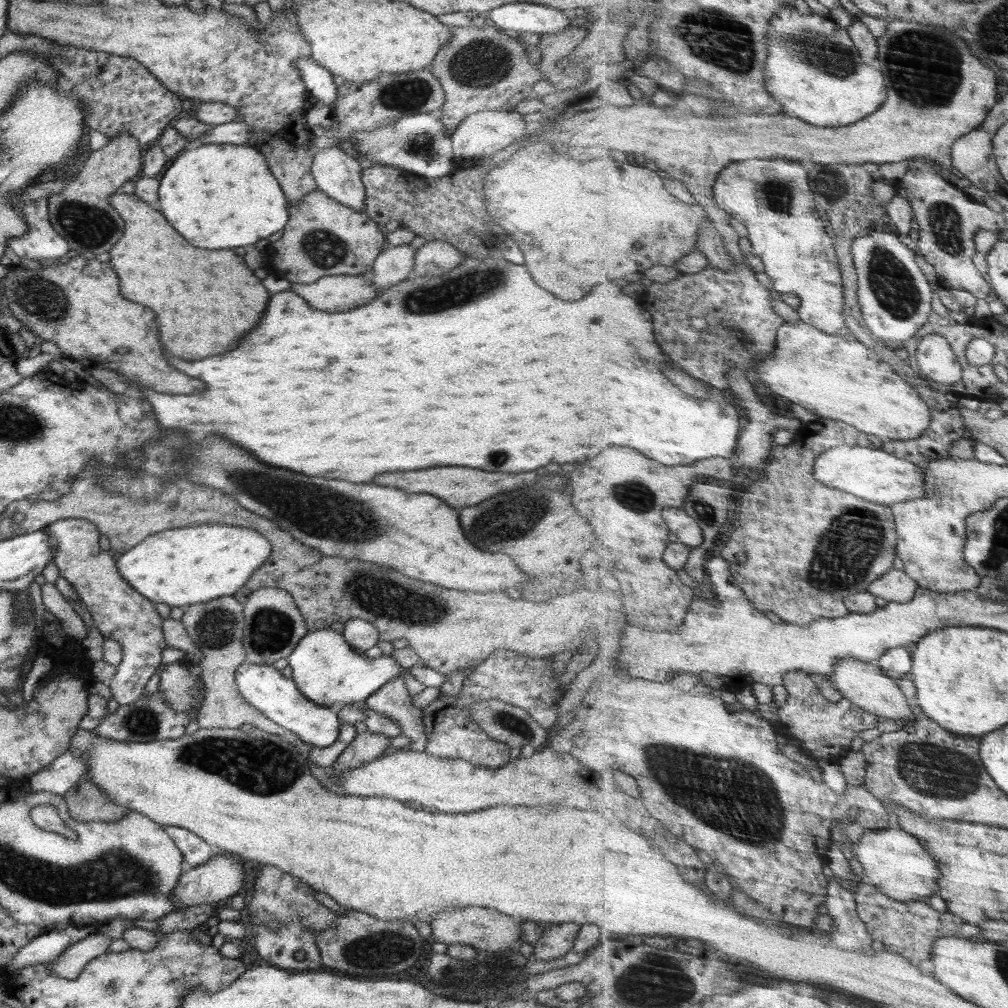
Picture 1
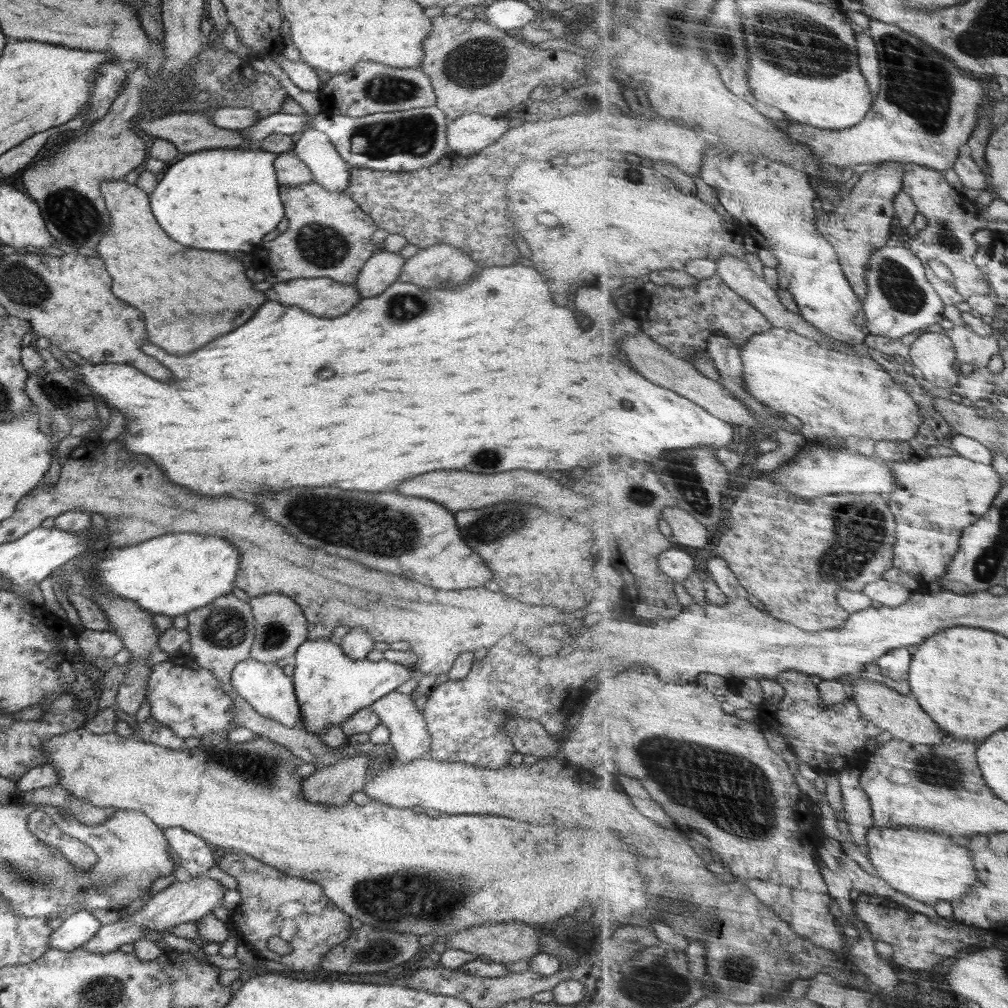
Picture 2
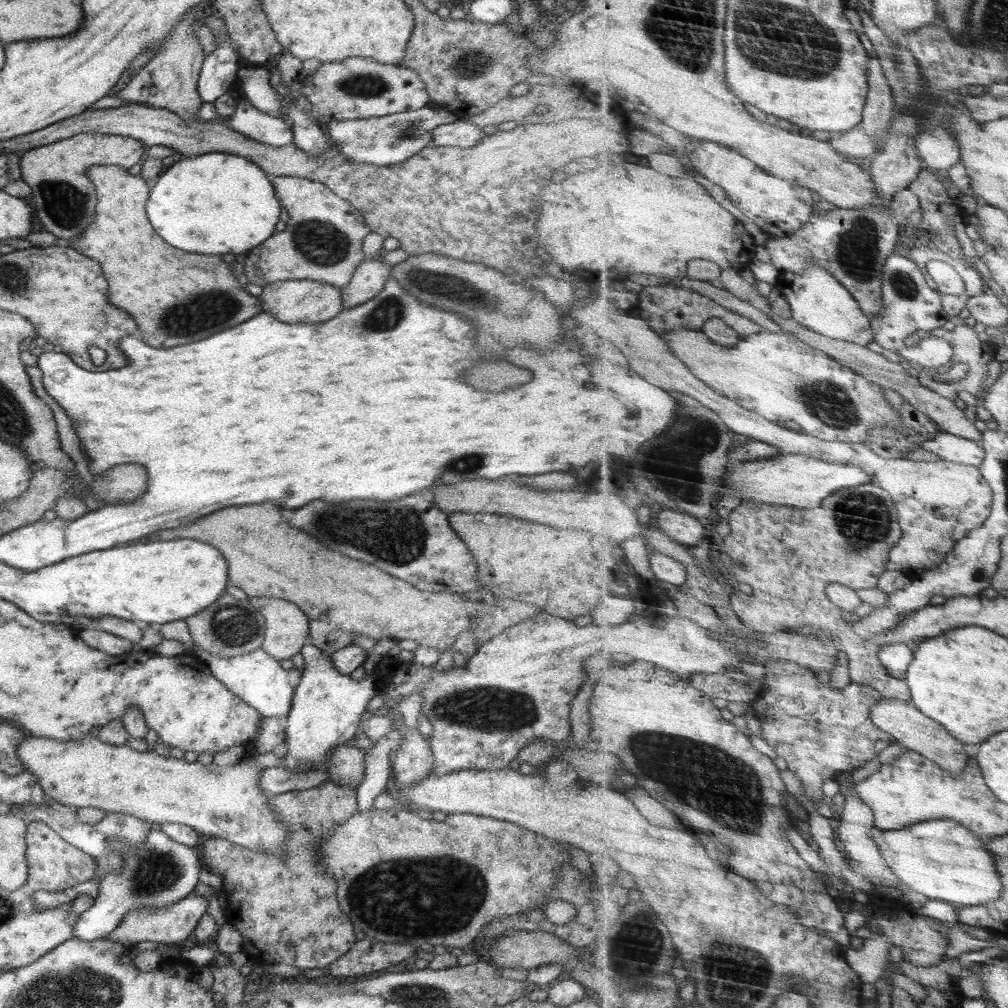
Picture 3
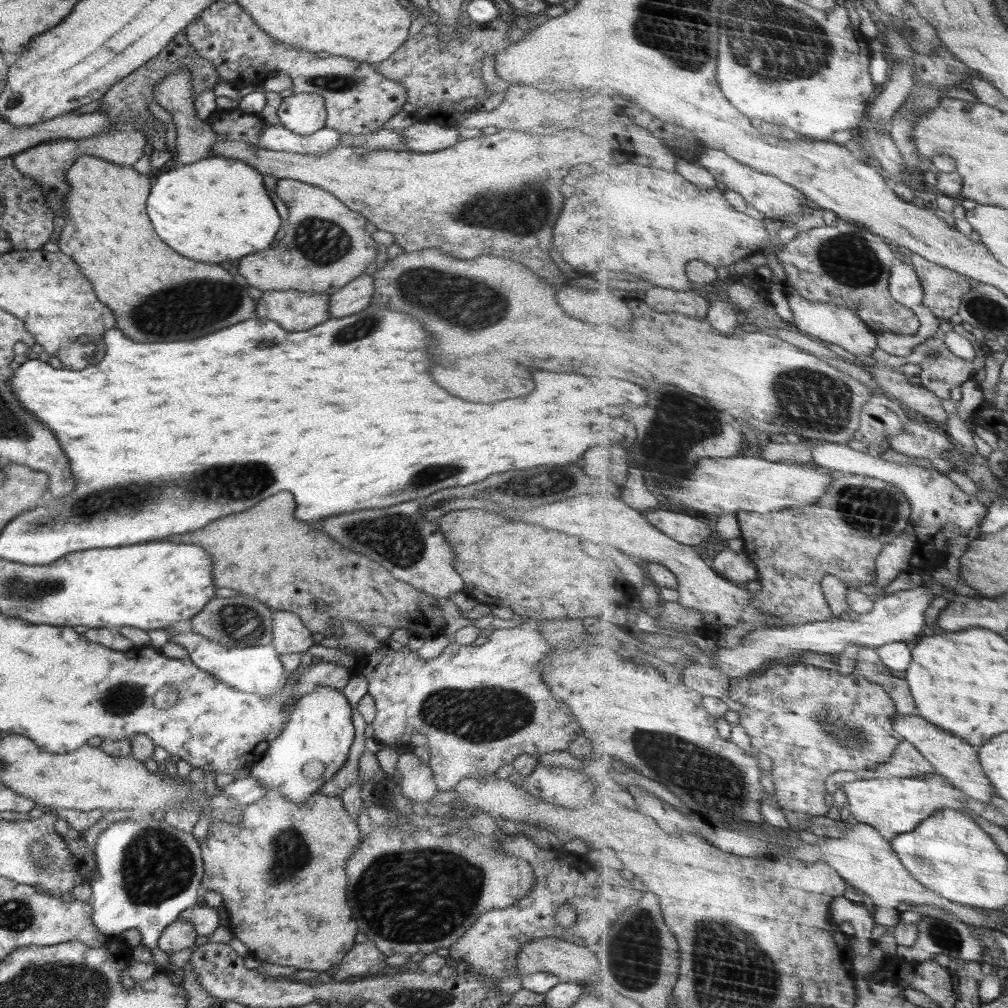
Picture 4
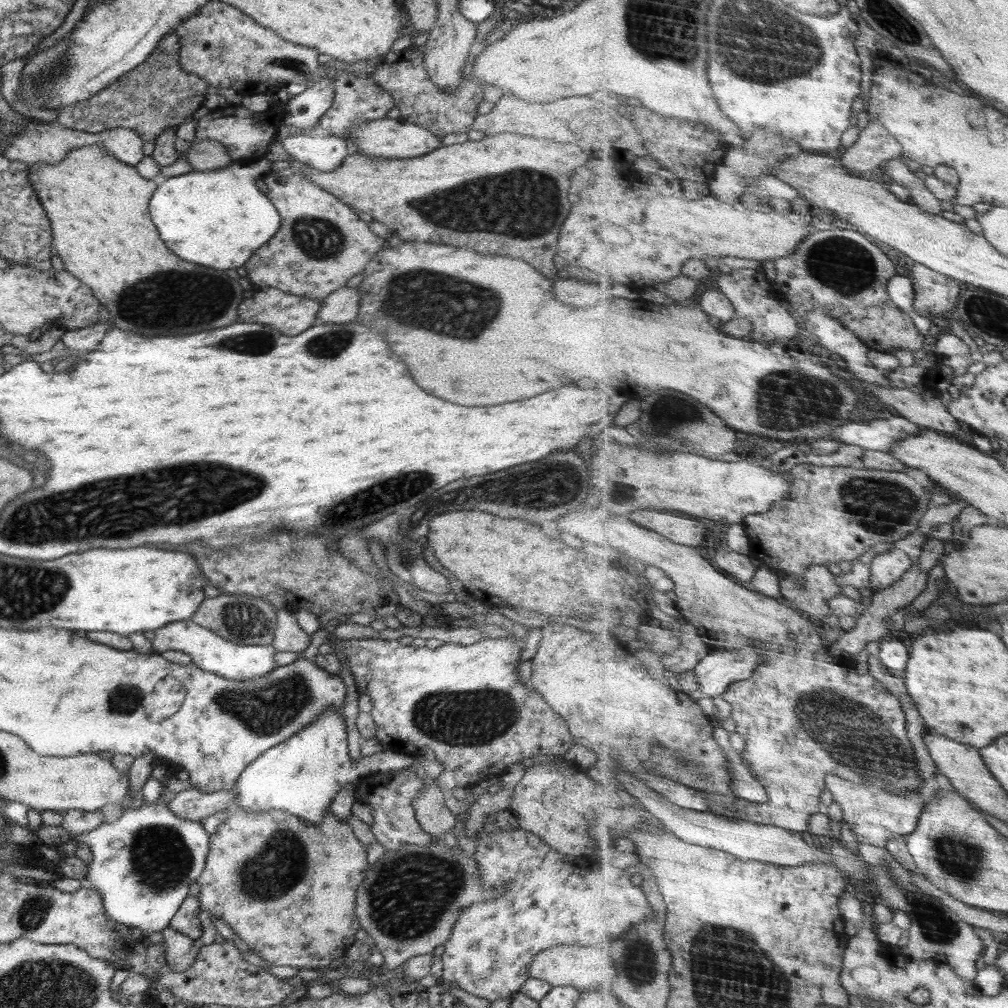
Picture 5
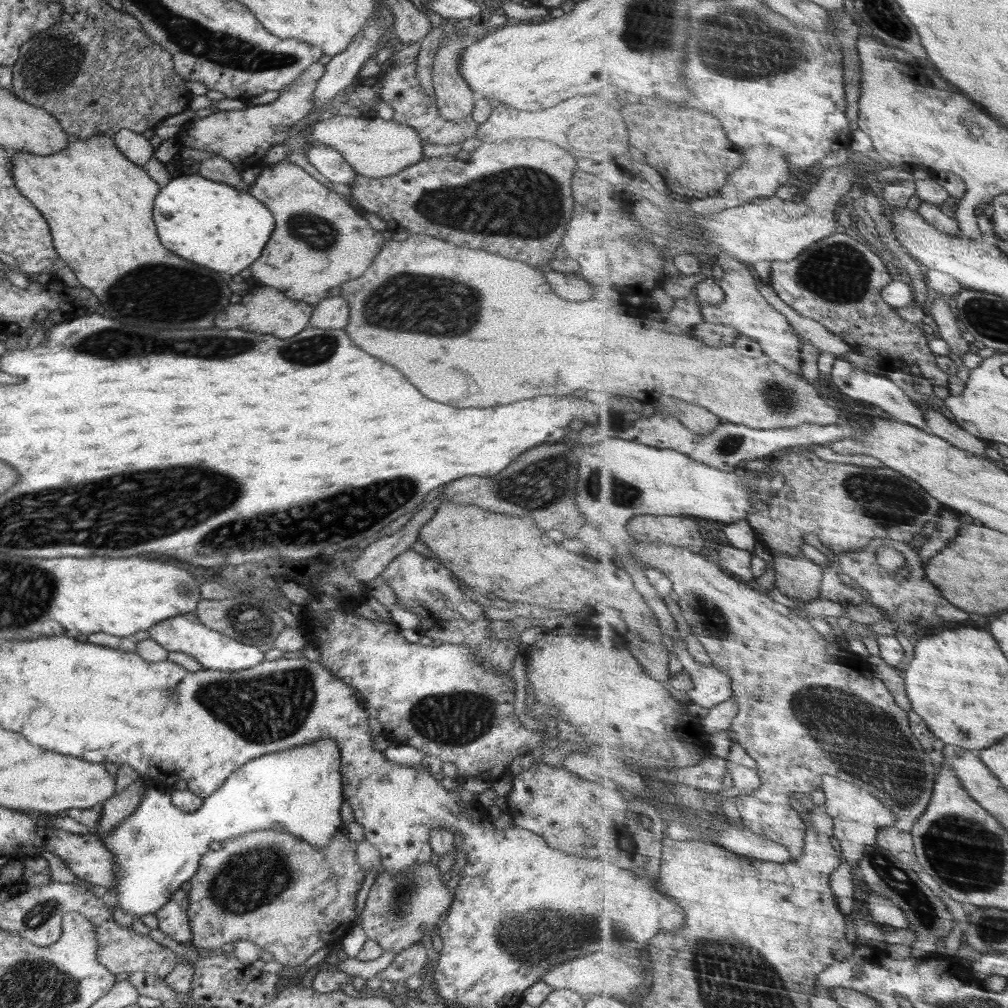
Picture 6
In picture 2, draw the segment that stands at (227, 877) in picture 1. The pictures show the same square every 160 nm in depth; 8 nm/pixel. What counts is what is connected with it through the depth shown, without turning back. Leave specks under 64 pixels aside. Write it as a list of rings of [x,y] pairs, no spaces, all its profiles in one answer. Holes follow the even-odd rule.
[[[199,876],[188,881],[175,881],[161,892],[153,896],[139,911],[128,915],[126,910],[120,911],[117,922],[100,925],[98,932],[91,938],[84,948],[91,953],[109,953],[118,950],[122,944],[132,944],[136,939],[145,938],[145,930],[151,932],[164,932],[169,928],[184,924],[184,922],[197,922],[221,904],[227,888],[208,876]]]

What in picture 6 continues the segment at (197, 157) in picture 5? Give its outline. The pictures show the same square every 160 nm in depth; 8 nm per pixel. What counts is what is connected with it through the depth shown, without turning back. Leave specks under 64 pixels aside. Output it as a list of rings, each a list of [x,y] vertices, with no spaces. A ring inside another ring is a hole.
[[[213,154],[212,157],[199,162],[200,168],[198,174],[214,182],[224,182],[228,186],[248,191],[248,186],[240,177],[240,167],[235,166],[229,160],[226,160],[219,154]]]

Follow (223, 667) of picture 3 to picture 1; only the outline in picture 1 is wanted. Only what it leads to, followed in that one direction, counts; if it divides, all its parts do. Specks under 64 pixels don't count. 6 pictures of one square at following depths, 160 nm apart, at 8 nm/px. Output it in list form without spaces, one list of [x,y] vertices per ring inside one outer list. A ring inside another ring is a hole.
[[[245,660],[238,666],[235,683],[242,698],[259,710],[268,720],[298,736],[309,747],[326,748],[338,740],[340,720],[336,708],[316,704],[306,698],[290,678],[284,677],[273,665],[252,664]]]

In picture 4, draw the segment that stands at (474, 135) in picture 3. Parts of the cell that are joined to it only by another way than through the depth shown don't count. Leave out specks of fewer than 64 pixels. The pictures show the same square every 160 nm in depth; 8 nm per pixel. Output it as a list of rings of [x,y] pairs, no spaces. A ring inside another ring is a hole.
[[[417,122],[405,128],[402,132],[402,150],[414,152],[434,152],[442,150],[460,141],[457,127],[445,127],[438,123]]]

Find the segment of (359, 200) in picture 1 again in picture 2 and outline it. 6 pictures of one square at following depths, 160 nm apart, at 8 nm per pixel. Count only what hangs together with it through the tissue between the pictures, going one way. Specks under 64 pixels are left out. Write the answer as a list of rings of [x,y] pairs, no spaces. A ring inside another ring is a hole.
[[[305,129],[296,137],[293,152],[310,169],[318,184],[330,192],[344,193],[351,167],[327,140],[328,135],[321,130]]]

